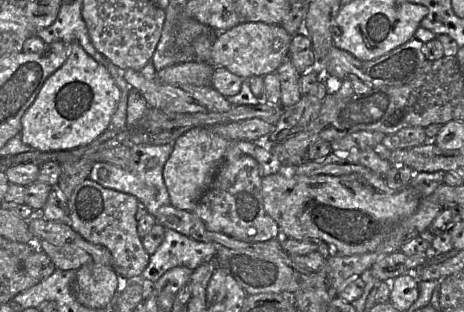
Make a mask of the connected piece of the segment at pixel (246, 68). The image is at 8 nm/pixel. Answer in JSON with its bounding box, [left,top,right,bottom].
[209,22,292,79]

